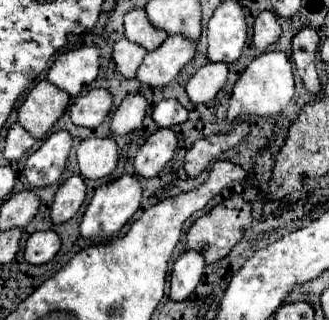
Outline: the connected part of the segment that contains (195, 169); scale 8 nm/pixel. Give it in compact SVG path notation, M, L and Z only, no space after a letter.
M239 123L229 133L223 133L223 135L219 133L219 135L211 135L211 137L195 141L193 147L187 151L185 161L183 161L183 167L185 167L187 175L191 179L195 179L199 173L203 173L209 167L211 159L215 161L219 153L235 149L247 137L247 133L249 133L249 125L247 123Z

